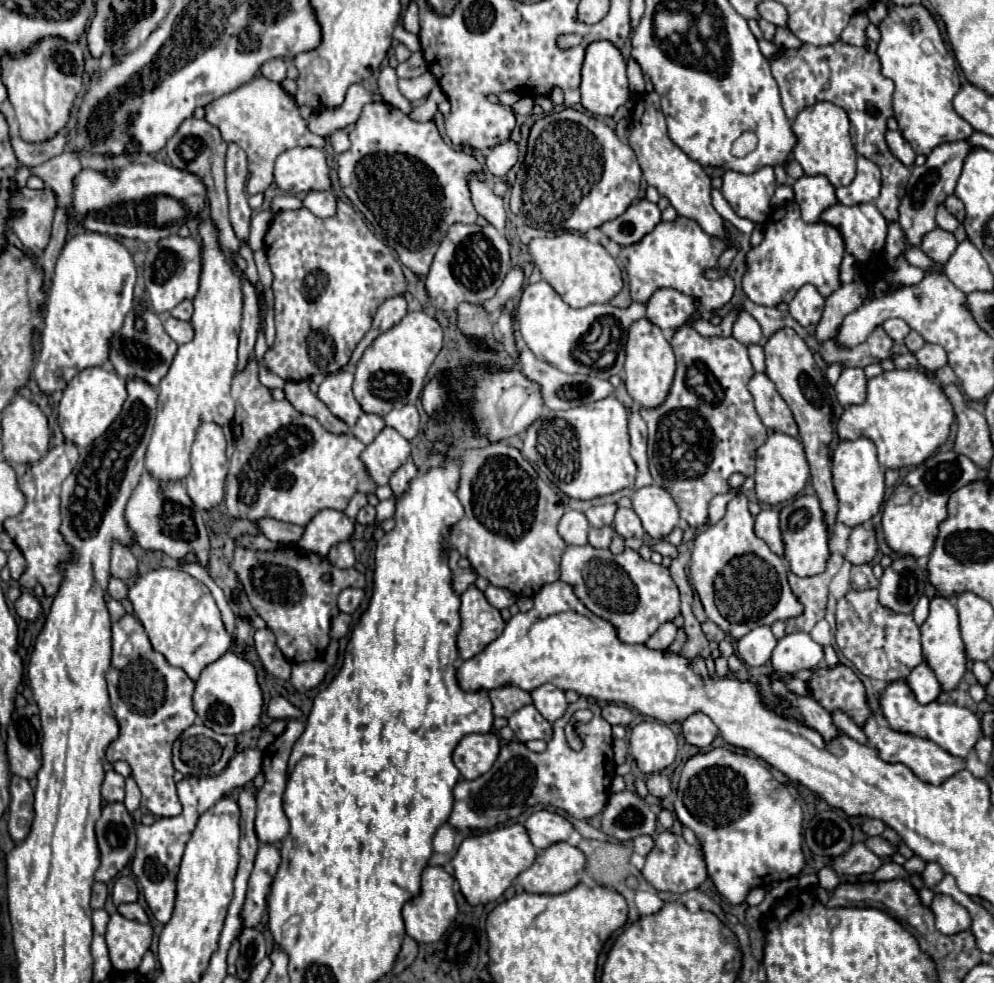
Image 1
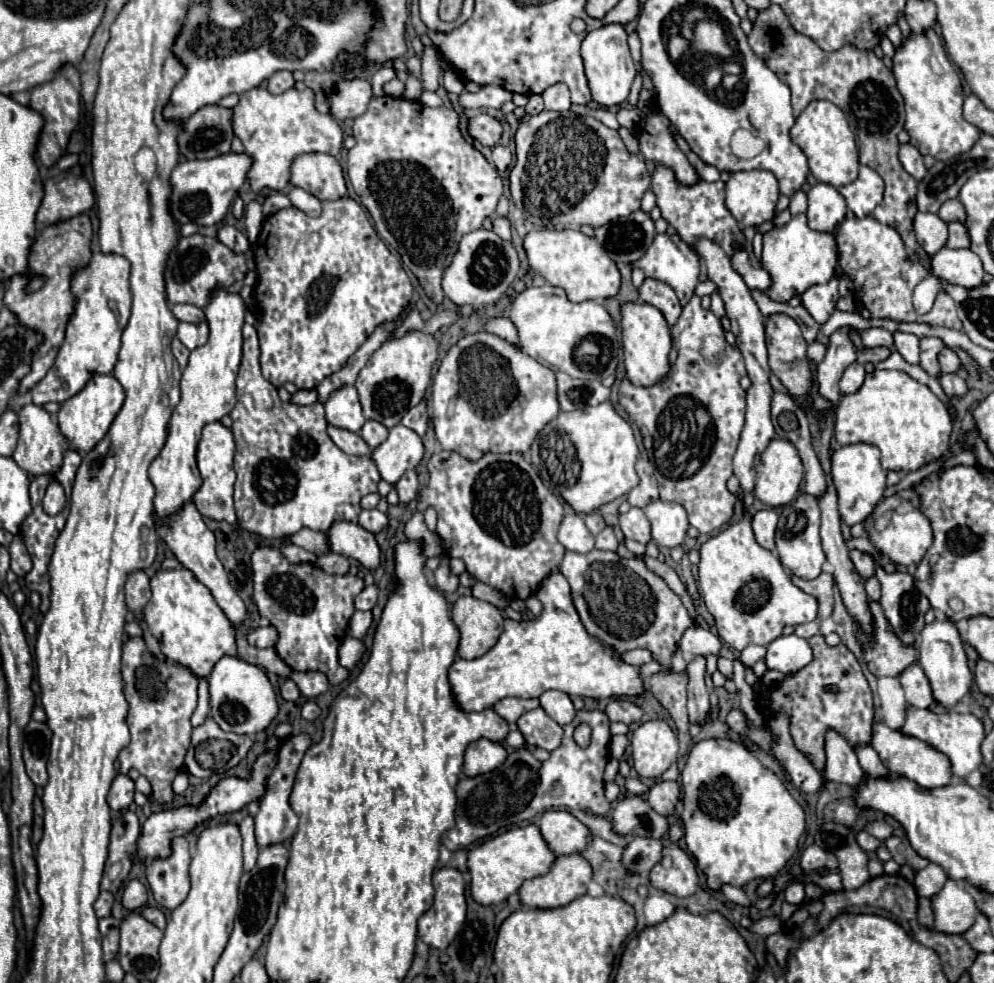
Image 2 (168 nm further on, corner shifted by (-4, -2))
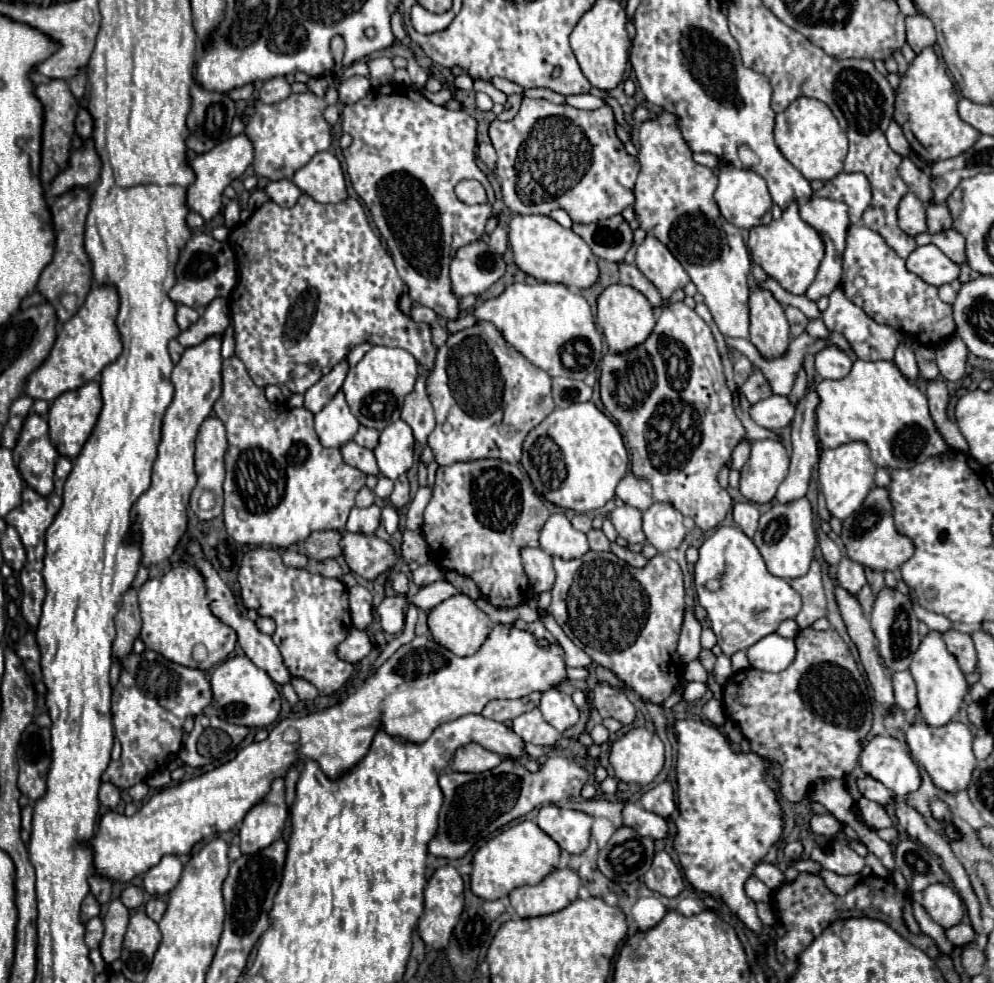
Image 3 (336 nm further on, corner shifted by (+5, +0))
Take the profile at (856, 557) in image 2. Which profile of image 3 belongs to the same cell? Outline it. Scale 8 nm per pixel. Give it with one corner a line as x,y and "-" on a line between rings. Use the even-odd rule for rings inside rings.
843,557
839,563
839,569
837,569
837,585
843,587
847,593
857,595
859,589
865,585
863,567
859,563
853,563
847,557

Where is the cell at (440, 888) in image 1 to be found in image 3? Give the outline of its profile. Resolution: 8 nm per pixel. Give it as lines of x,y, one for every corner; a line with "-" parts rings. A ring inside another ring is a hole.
451,865
437,869
425,887
425,911
419,919
419,935
425,941
425,945
429,945
433,949
445,949
447,947
447,941
453,933
453,927
457,925
457,921
461,917
463,905
465,905
463,879
461,879
459,871

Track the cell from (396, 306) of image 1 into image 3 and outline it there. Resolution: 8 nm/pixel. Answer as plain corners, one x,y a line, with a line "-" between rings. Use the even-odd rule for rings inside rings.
341,361
337,367
333,367
331,373
321,377
305,393
305,409
311,413
319,413
319,409
323,409
331,401
331,397
335,397
335,393
341,389
345,375
347,375
347,361

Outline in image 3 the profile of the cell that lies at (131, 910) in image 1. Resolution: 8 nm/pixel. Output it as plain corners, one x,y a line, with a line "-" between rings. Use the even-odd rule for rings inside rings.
151,899
151,901
145,905
145,913
147,913
153,921
157,921
157,923
161,921
165,909
167,909
167,903
165,903
163,899

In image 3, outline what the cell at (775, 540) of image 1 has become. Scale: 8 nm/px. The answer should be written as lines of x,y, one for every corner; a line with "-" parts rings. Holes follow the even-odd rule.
735,503
733,505
733,521
743,529
743,533
747,537
755,535
757,529
757,521
759,521
759,511
755,505
751,503

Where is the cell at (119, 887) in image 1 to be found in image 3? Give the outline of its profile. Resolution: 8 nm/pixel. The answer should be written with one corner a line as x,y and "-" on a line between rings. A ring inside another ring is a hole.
129,885
123,895
121,895
121,901
125,903
125,907
129,909
139,909
143,905
143,891
135,885

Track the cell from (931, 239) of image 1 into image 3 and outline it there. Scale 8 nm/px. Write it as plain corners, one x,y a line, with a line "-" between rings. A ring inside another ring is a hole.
907,193
901,199
899,209
897,209
897,217
899,217
899,227
907,235
911,235
911,237
917,235
917,233
927,231
927,225
925,225
925,205
913,193

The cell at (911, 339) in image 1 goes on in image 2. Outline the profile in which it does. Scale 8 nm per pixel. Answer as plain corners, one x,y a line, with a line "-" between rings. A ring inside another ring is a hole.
922,337
920,339
920,367
932,377
940,375
940,367
938,367
936,357
942,349
944,349
942,339
936,339
936,337

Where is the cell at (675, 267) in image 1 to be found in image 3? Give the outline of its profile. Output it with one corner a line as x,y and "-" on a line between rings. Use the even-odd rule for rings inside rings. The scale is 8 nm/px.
647,235
643,239
637,249
635,265
657,287
663,299
667,299
673,291
683,289
689,283
689,275
685,273
681,263
657,237

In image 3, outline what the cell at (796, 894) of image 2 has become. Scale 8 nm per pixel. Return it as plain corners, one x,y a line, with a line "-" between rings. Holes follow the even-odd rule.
759,863
755,869
753,869
753,875
757,879
761,879
769,889
777,889
779,885
785,883
785,875
779,867
771,865
771,863

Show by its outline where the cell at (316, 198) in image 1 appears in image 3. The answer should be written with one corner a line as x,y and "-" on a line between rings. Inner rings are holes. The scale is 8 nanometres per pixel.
279,179
279,181
271,181
265,187
265,193
271,197
271,201
275,201
281,207
291,207
297,203
301,189
289,181
289,179

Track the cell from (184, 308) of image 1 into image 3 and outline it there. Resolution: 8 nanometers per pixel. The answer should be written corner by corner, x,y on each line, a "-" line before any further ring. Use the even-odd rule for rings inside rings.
177,305
177,325
181,331
185,331
189,325
193,325
199,319
199,313
193,307

